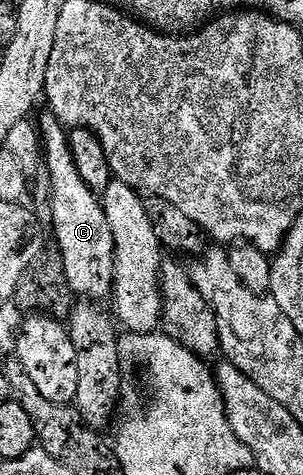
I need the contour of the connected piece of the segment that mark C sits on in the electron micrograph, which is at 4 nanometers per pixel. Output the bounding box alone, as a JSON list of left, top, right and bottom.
[51,156,115,299]

